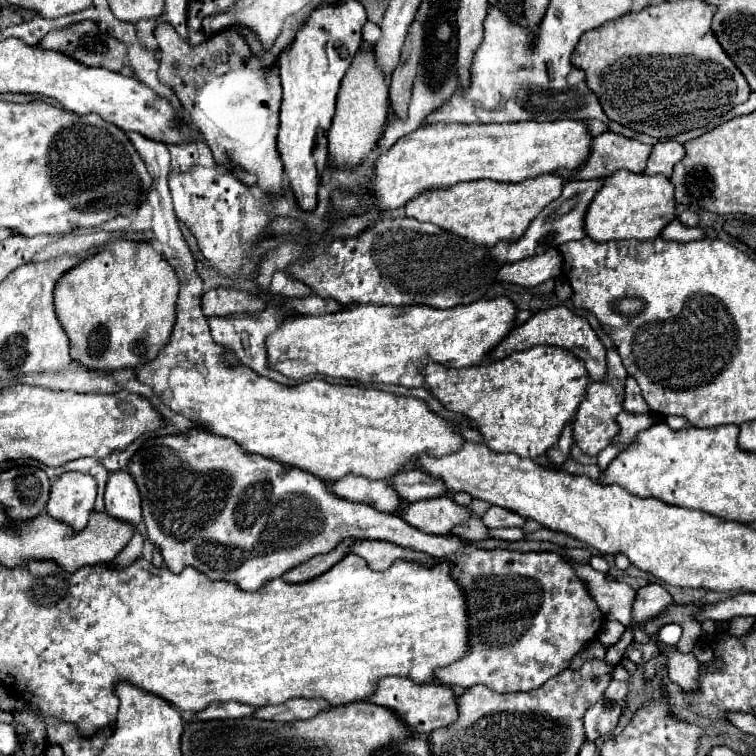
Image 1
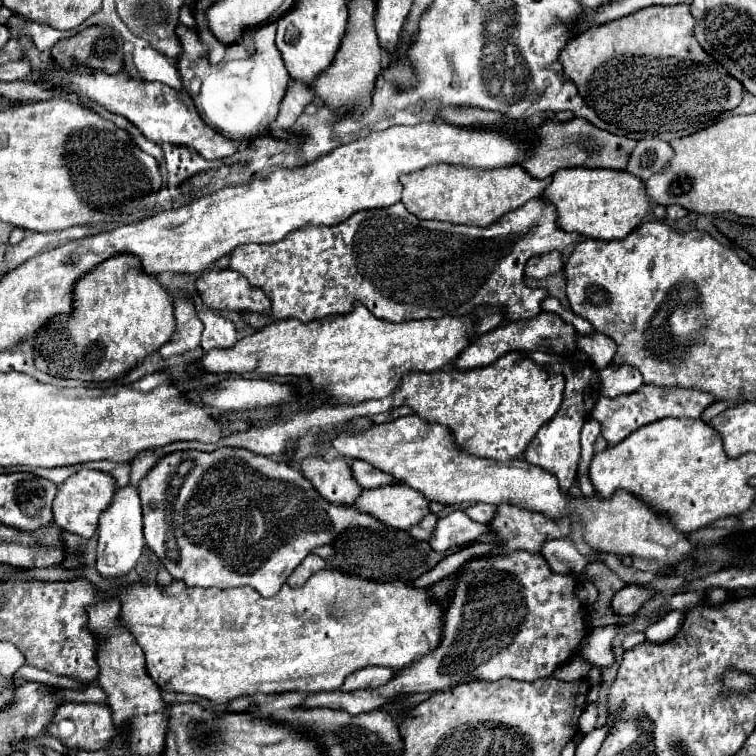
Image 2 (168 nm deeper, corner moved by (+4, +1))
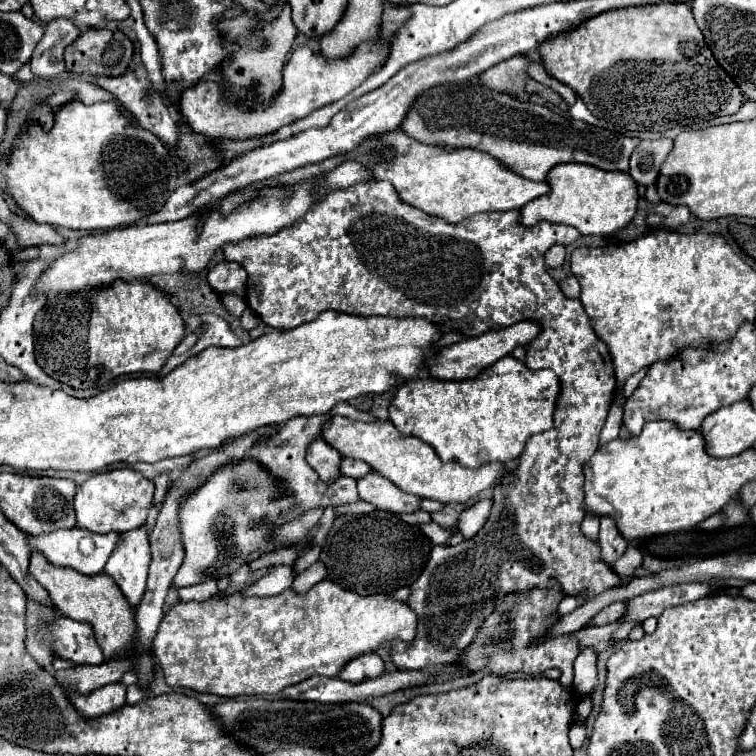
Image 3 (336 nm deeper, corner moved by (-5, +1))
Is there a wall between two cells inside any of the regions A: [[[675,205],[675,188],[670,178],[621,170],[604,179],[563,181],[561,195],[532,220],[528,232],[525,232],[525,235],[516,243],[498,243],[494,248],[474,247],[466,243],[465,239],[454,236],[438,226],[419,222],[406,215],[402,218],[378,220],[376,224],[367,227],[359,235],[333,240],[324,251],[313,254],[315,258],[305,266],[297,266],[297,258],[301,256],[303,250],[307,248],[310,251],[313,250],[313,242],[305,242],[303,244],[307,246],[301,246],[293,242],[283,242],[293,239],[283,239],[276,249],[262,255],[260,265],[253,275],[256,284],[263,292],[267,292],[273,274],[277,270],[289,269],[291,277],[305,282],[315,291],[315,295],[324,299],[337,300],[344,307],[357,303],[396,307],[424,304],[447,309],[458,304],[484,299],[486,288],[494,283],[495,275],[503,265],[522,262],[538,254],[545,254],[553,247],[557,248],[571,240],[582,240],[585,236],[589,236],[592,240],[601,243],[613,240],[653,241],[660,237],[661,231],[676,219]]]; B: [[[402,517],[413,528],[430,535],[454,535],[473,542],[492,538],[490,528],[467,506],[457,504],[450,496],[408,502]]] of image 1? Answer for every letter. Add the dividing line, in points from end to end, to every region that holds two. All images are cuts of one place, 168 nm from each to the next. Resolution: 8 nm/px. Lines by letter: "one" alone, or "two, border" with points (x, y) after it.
A: two, border (604, 179), (603, 184), (592, 198), (584, 214), (584, 227), (587, 235)
B: two, border (478, 518), (472, 518), (460, 524), (452, 534)

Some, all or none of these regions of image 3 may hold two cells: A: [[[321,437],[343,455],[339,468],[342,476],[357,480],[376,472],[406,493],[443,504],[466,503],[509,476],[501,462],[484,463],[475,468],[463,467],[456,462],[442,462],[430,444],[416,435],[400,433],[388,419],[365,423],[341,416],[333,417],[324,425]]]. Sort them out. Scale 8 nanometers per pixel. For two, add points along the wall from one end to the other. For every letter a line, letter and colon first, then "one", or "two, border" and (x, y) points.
A: two, border (343, 458), (360, 459), (373, 471)

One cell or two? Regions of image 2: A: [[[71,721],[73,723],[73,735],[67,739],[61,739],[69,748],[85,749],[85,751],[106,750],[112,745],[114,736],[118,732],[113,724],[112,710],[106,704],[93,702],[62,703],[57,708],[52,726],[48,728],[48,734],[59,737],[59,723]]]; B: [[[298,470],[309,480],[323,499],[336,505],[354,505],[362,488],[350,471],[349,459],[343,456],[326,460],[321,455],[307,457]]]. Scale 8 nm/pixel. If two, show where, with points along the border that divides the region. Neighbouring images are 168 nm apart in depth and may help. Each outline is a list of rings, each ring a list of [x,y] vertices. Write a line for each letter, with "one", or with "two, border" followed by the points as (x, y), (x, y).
A: one
B: one

